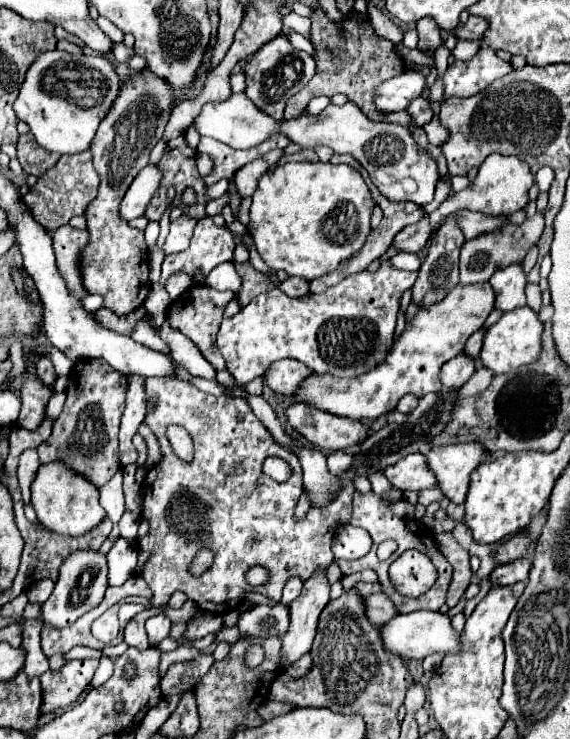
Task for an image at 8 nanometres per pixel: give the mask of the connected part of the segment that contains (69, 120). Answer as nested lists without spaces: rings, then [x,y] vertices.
[[[51,50],[39,54],[27,70],[13,108],[19,120],[29,124],[39,146],[59,154],[81,154],[91,148],[97,126],[109,114],[117,94],[119,76],[107,56]]]

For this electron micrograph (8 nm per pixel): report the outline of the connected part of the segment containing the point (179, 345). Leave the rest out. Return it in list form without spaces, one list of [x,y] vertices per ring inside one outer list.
[[[167,320],[159,328],[159,336],[161,336],[161,340],[167,342],[171,358],[177,364],[181,364],[187,372],[191,372],[195,376],[201,376],[201,378],[215,380],[215,368],[203,358],[199,348],[185,334],[175,330]]]

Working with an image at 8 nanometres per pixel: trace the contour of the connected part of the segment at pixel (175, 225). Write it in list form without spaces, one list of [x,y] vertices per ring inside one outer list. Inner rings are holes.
[[[181,214],[177,220],[171,222],[171,232],[165,240],[165,254],[174,254],[184,251],[189,247],[191,236],[193,236],[193,230],[195,230],[195,224],[197,220]]]

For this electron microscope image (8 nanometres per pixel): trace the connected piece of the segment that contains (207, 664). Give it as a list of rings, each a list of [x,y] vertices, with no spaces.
[[[199,652],[197,658],[189,662],[175,662],[169,666],[169,672],[161,680],[161,690],[165,696],[183,694],[193,690],[193,686],[209,672],[213,664],[213,656]]]

